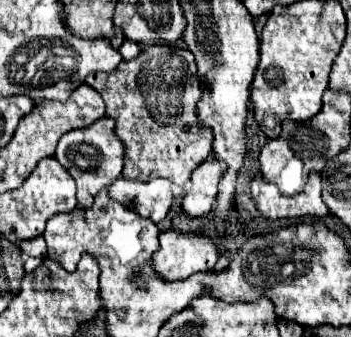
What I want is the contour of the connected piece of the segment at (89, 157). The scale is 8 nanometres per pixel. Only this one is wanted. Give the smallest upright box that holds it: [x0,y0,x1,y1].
[55,117,123,209]

